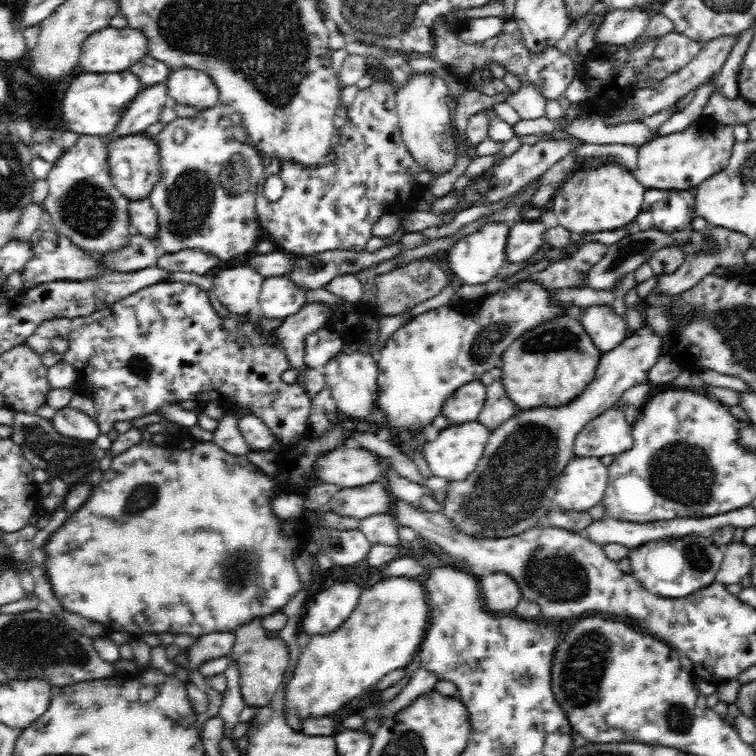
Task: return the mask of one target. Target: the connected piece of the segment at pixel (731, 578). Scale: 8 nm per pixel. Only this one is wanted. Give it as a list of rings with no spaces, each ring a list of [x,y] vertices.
[[[742,541],[728,543],[723,548],[723,559],[720,570],[714,576],[714,582],[721,585],[738,584],[748,576],[753,564],[752,547]]]

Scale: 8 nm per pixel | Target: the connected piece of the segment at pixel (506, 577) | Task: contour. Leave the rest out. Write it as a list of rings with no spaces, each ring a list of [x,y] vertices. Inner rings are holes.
[[[493,571],[479,577],[488,610],[512,612],[523,598],[522,586],[507,571]]]

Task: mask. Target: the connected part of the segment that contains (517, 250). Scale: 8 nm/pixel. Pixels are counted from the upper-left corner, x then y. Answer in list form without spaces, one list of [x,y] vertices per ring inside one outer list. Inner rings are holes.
[[[546,219],[520,220],[511,227],[507,242],[507,262],[520,262],[530,258],[544,242]]]

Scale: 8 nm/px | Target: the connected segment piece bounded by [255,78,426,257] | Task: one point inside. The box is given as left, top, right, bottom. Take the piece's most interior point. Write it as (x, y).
(333, 207)

